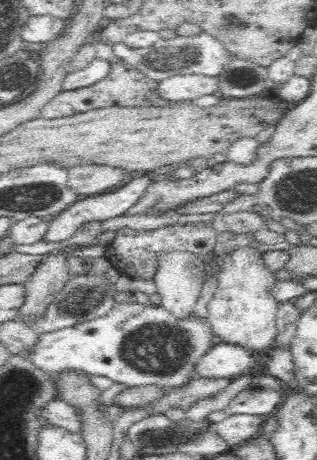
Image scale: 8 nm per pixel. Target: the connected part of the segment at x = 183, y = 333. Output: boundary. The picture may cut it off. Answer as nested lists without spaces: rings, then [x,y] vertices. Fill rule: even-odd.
[[[117,292],[114,296],[114,306],[102,318],[90,322],[79,323],[63,330],[41,334],[38,333],[34,345],[23,356],[35,368],[56,375],[59,371],[71,369],[83,371],[91,376],[105,376],[116,383],[129,386],[147,386],[156,384],[172,390],[187,383],[187,376],[194,370],[196,362],[202,354],[216,344],[210,326],[206,320],[194,314],[193,319],[181,321],[162,306],[148,308],[138,304],[131,293]]]

